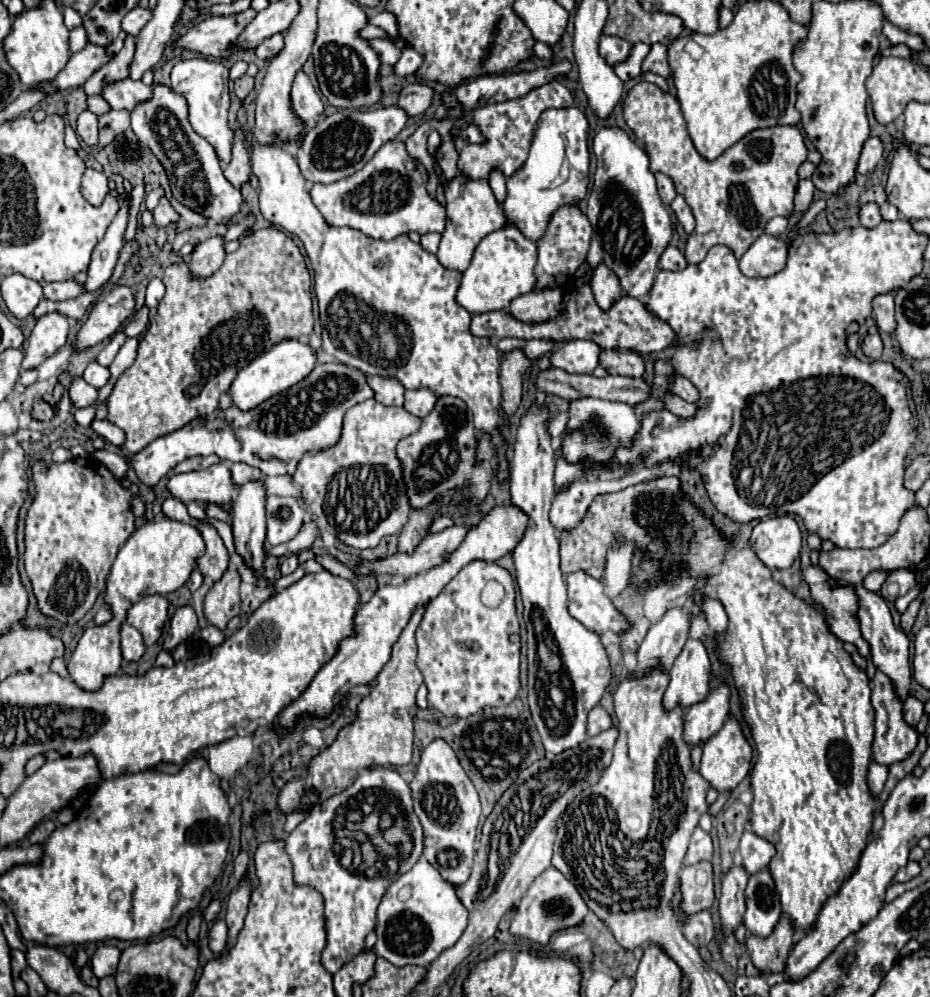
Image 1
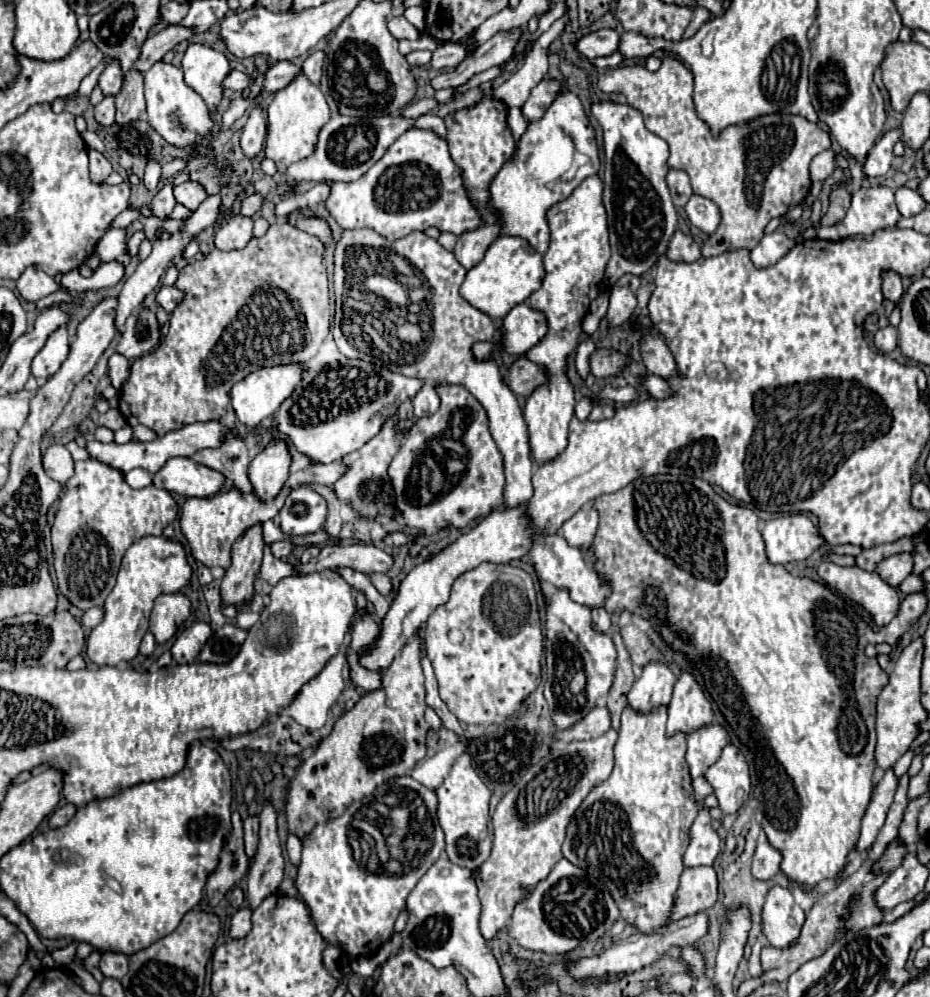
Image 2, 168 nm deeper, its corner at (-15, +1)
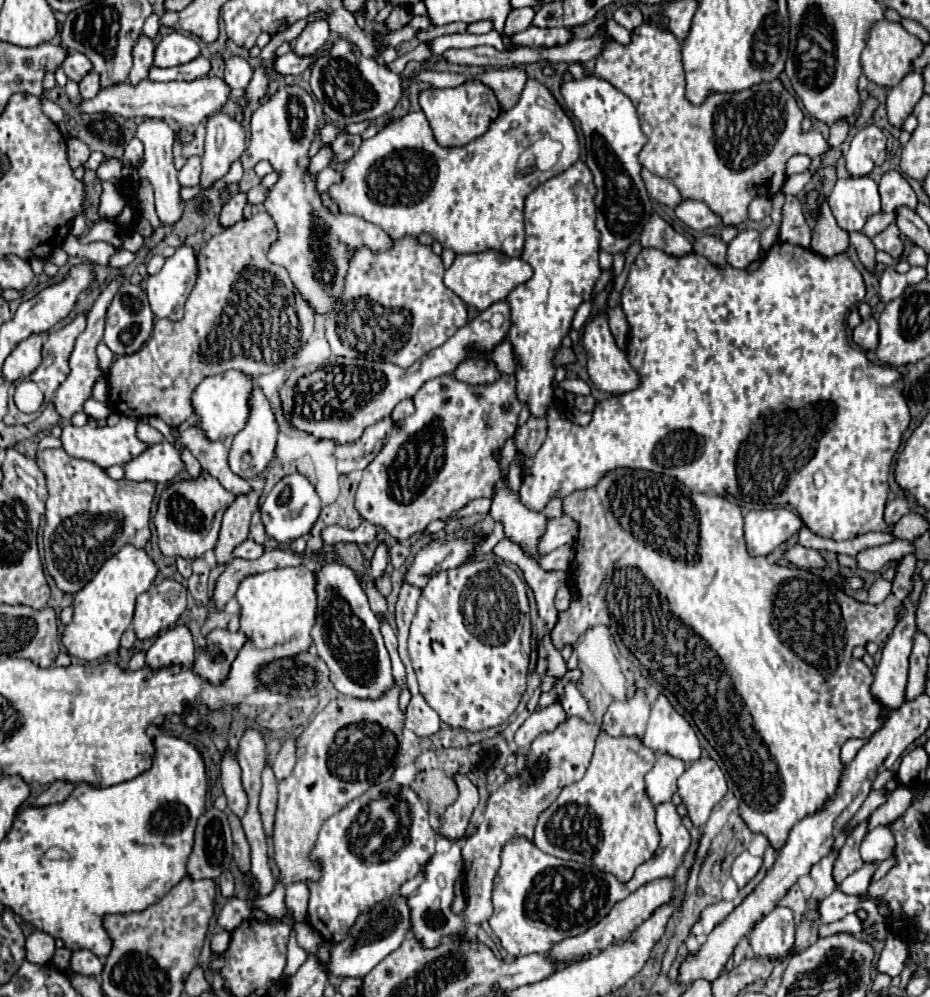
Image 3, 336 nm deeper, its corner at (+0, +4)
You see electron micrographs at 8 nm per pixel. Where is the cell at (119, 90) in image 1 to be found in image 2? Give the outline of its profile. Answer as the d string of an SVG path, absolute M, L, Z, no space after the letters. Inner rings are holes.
M113 62L113 64L109 64L109 66L105 68L105 72L101 74L101 78L99 78L99 88L103 90L105 96L117 96L117 94L121 92L121 88L123 88L123 80L125 80L125 76L123 76L121 66L119 66L117 62Z

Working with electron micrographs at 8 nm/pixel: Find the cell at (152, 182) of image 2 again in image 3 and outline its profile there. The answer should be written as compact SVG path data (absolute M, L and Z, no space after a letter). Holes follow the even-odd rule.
M132 137L124 149L124 161L130 163L132 167L138 167L138 159L142 157L144 149L142 149L142 143L138 137Z

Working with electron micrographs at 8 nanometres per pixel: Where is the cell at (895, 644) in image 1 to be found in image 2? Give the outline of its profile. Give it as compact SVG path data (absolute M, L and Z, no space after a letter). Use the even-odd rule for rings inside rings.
M823 560L823 562L819 564L819 568L817 568L817 574L819 574L819 578L821 578L831 590L835 590L835 592L843 594L845 598L849 598L851 602L859 604L859 606L873 618L875 626L879 626L879 628L887 626L887 624L897 616L897 612L899 612L901 600L899 600L895 588L891 588L889 584L885 584L885 582L879 578L877 572L865 572L865 570L859 570L857 566L853 566L853 568L843 568L843 566L837 566L837 564L829 562L829 560Z

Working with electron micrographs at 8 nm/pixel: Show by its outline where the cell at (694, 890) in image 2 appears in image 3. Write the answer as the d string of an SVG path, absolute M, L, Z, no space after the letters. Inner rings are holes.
M656 879L656 881L648 883L648 887L640 887L638 891L634 891L632 895L628 895L628 899L616 903L612 907L612 911L598 925L590 927L588 931L584 931L584 933L580 933L576 937L566 937L560 943L552 945L552 949L548 951L548 957L554 963L568 963L568 961L574 961L574 959L578 959L582 955L596 953L596 951L602 951L604 947L610 947L612 943L618 943L626 935L630 935L644 919L648 919L648 915L652 915L652 911L656 911L656 907L660 907L666 901L670 901L672 893L674 893L672 879Z

